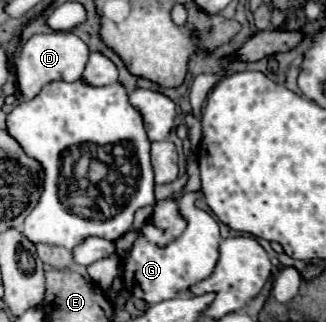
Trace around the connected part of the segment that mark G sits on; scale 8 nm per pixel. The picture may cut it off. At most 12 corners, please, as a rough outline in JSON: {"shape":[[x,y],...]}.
{"shape":[[179,199],[187,229],[159,249],[137,231],[123,257],[133,297],[153,305],[213,273],[219,223]]}

